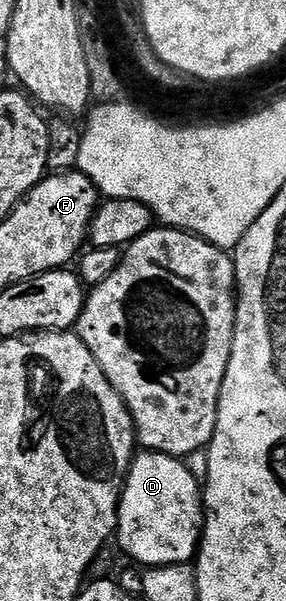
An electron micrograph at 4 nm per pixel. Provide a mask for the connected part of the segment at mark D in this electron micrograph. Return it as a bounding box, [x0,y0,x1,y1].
[115,451,204,568]

